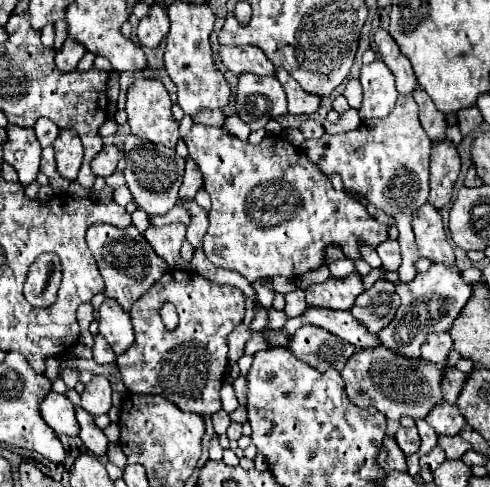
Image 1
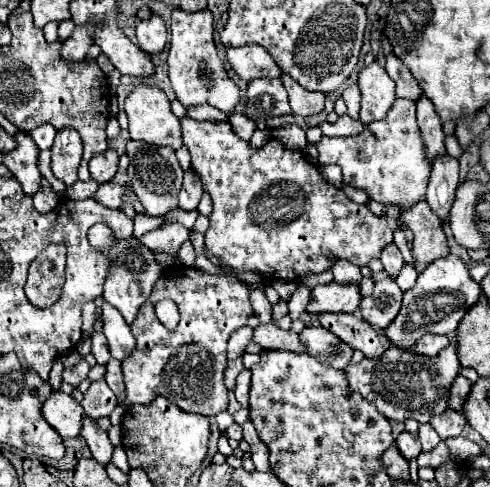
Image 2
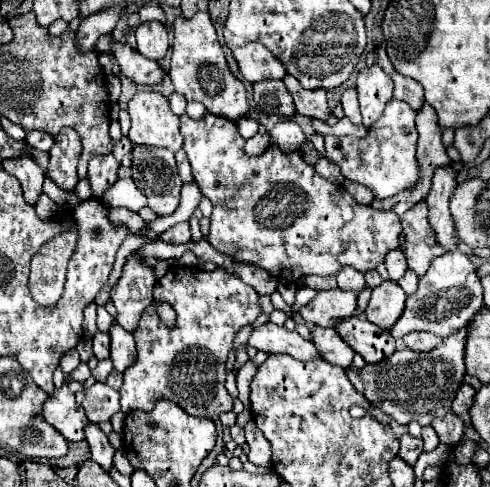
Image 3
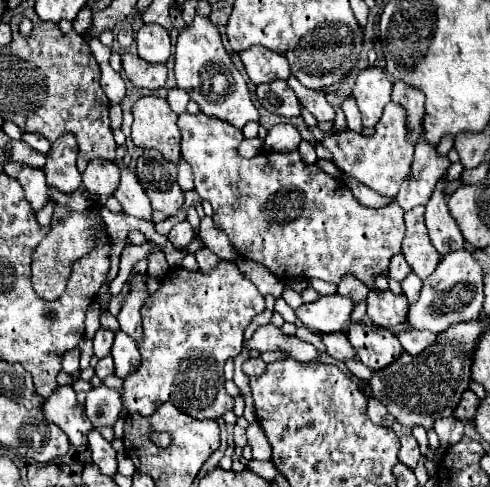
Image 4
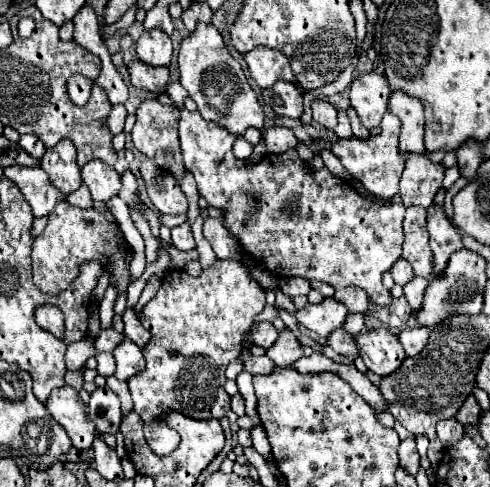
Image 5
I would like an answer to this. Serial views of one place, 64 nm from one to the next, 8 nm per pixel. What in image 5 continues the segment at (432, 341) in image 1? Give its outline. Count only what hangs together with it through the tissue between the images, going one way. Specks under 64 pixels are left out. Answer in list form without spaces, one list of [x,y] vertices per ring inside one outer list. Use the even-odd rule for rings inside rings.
[[[404,328],[398,338],[400,338],[400,344],[404,346],[406,354],[416,356],[428,344],[428,336],[430,336],[428,328]]]

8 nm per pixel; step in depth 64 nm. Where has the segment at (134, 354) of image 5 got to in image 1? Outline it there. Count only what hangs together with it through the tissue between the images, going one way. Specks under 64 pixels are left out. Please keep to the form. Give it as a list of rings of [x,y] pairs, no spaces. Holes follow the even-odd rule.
[[[104,300],[104,304],[98,310],[98,322],[100,322],[100,334],[108,340],[114,354],[126,352],[134,342],[134,328],[130,314],[116,302],[116,300]]]

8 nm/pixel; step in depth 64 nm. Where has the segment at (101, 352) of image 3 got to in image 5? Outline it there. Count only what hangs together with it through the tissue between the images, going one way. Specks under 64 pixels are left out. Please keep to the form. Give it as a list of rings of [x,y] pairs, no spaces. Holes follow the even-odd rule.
[[[108,328],[108,330],[100,330],[100,334],[94,340],[95,353],[112,352],[116,348],[116,344],[122,340],[124,336],[118,334],[116,330]]]

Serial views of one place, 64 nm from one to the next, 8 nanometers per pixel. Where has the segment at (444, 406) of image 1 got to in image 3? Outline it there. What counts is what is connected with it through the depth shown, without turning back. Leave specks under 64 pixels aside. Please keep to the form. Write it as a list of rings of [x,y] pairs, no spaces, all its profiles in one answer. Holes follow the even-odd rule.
[[[448,412],[444,418],[432,420],[430,426],[440,436],[440,442],[444,442],[448,446],[458,444],[462,438],[462,432],[464,432],[464,420],[460,416],[456,416],[454,412]]]

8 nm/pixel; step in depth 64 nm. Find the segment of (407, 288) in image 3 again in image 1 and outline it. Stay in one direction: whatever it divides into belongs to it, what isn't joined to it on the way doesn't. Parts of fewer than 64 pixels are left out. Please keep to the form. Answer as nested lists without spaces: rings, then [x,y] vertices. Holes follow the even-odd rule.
[[[400,94],[394,112],[390,112],[384,120],[364,120],[356,130],[344,134],[324,134],[318,140],[306,140],[300,148],[304,148],[308,160],[316,164],[324,176],[330,178],[338,174],[348,190],[364,196],[378,210],[394,218],[402,248],[402,264],[398,268],[400,282],[412,280],[412,276],[416,276],[414,262],[420,258],[412,230],[412,216],[416,216],[418,208],[428,202],[430,192],[430,138],[420,126],[418,104],[412,96]]]

